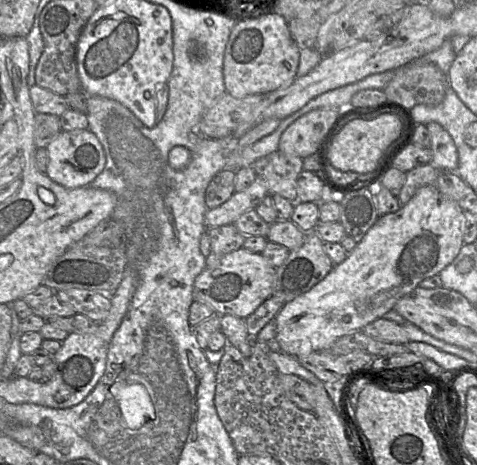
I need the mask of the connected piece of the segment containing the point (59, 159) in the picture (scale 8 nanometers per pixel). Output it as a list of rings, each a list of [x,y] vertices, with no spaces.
[[[88,128],[83,130],[61,131],[48,144],[48,165],[45,174],[57,184],[66,188],[79,188],[90,185],[103,171],[106,155],[97,136]]]

